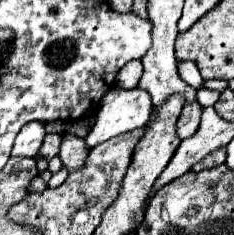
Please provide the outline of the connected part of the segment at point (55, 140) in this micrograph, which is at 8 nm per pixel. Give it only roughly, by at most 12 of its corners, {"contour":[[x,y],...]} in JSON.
{"contour":[[47,134],[35,158],[51,160],[59,154],[63,134]]}

